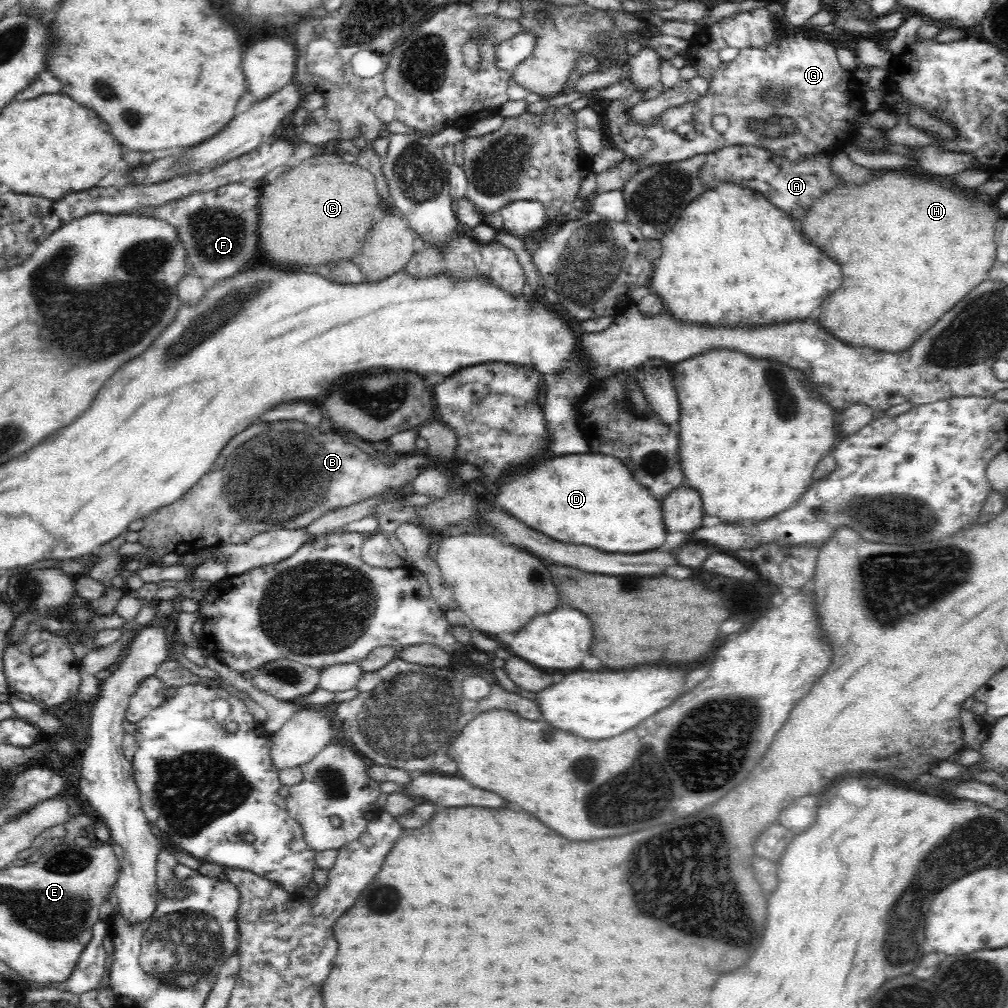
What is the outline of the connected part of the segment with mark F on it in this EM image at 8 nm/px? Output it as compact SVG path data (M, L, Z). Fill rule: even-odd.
M230 183L218 186L214 190L206 192L194 192L184 198L174 198L160 206L142 206L142 210L134 214L145 214L146 216L159 218L168 224L175 226L179 232L180 240L183 242L187 254L187 267L201 278L212 278L221 280L235 275L246 263L252 254L259 248L258 238L258 204L261 197L260 189L247 188L241 183Z

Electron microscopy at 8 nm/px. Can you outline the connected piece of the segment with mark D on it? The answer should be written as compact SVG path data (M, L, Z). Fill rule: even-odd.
M590 452L556 456L542 460L530 470L504 476L497 493L492 495L492 503L532 530L558 542L584 544L602 552L616 550L622 554L650 552L664 544L666 532L694 532L701 527L704 517L698 491L678 487L657 500L634 480L620 459Z

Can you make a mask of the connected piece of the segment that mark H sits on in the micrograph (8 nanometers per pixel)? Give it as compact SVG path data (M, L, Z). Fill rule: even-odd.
M878 171L875 180L860 187L856 184L846 184L836 187L829 193L823 194L810 207L808 214L798 224L802 235L814 245L834 259L840 265L842 273L842 284L819 306L820 314L817 318L820 327L832 337L852 347L870 347L876 351L892 351L901 353L908 350L930 327L933 327L939 318L952 310L958 300L962 300L976 285L982 284L988 279L988 271L996 256L997 233L995 227L1002 220L1001 212L994 205L986 205L981 199L979 201L966 200L966 192L954 189L943 179L933 176L919 176L908 171Z

